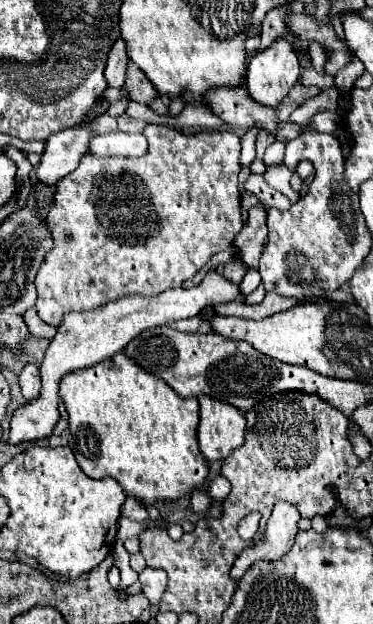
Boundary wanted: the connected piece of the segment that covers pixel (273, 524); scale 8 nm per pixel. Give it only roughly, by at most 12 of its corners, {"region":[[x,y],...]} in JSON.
{"region":[[279,501],[263,539],[245,549],[231,579],[255,561],[279,561],[293,547],[301,515]]}

